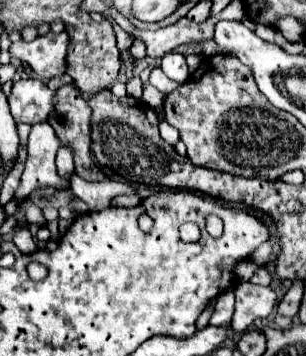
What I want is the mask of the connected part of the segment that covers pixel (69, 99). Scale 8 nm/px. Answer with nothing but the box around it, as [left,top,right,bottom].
[48,84,104,180]

